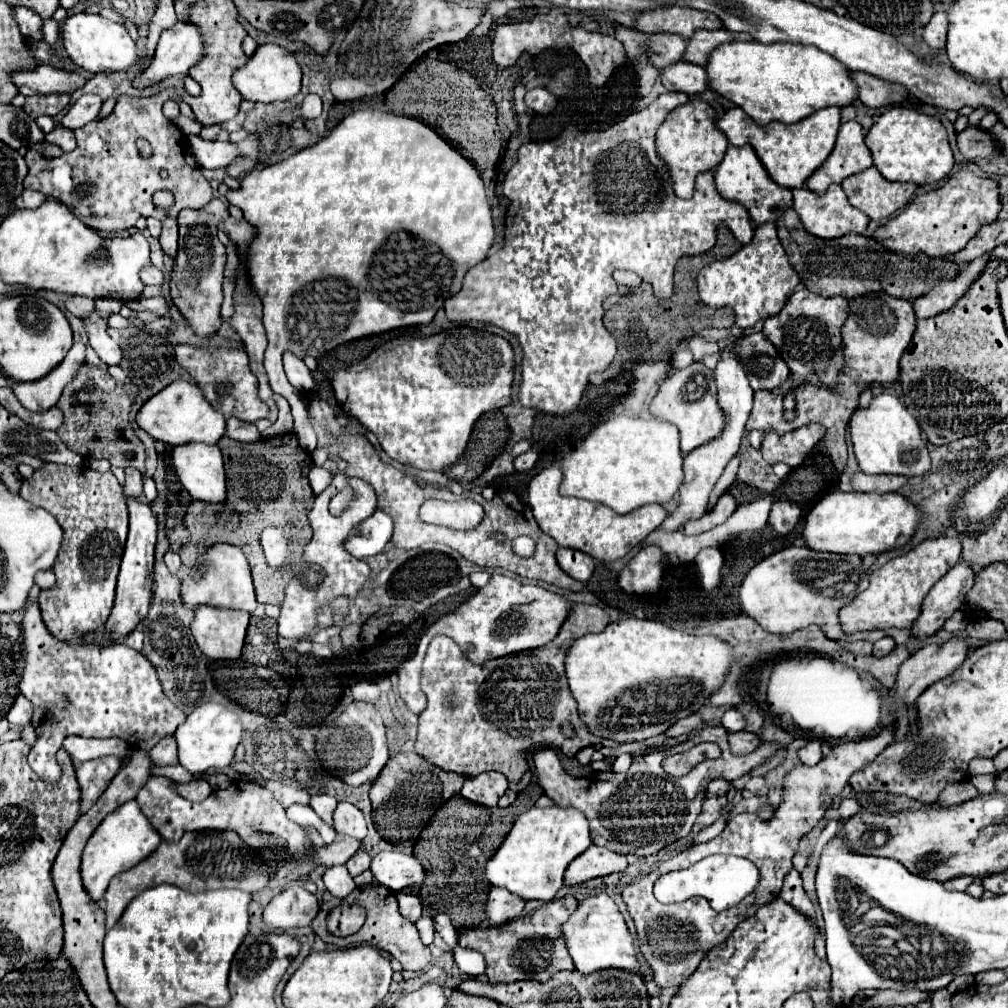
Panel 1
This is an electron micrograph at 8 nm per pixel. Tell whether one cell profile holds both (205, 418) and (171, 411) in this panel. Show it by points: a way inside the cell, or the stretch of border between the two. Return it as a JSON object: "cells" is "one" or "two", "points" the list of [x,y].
{"cells":"one","points":[[193,425]]}

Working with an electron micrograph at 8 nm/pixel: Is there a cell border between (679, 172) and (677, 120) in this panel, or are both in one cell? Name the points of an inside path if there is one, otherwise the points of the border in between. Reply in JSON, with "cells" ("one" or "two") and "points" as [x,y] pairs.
{"cells":"one","points":[[678,173],[671,148]]}

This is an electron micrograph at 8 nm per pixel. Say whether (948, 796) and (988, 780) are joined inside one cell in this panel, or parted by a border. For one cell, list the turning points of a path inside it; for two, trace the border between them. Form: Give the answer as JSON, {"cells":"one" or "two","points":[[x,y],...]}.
{"cells":"two","points":[[969,780],[972,782],[972,785],[974,785],[974,787],[979,791],[979,794]]}

